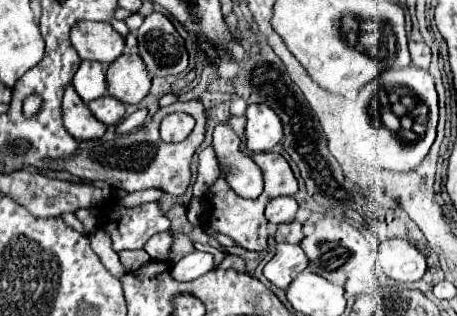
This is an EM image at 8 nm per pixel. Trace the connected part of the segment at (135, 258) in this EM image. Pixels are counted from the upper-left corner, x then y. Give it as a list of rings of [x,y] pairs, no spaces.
[[[138,249],[138,251],[120,251],[120,261],[126,267],[126,271],[136,271],[136,267],[142,267],[150,261],[150,257]]]

